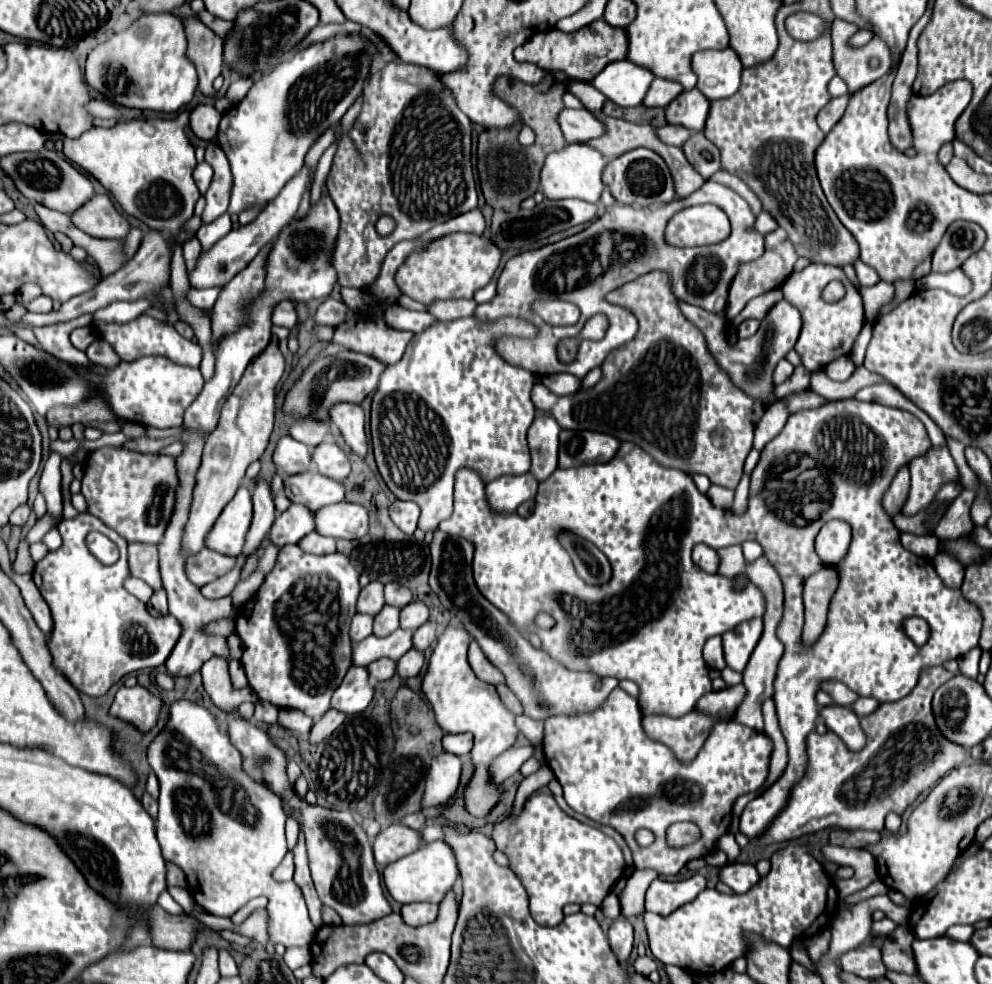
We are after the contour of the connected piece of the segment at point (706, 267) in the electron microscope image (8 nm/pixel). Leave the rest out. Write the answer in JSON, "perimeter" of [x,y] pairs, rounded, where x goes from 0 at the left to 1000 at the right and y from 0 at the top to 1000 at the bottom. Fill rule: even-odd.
{"perimeter":[[[712,184],[696,200],[679,202],[677,206],[671,206],[663,212],[653,212],[653,210],[639,212],[635,208],[617,208],[611,212],[611,216],[607,221],[597,225],[595,231],[591,231],[589,235],[585,235],[577,241],[571,241],[563,247],[548,249],[548,251],[536,253],[536,255],[526,255],[526,257],[514,261],[502,282],[500,302],[494,308],[482,310],[478,316],[478,322],[484,324],[486,328],[500,326],[504,322],[524,322],[540,332],[542,338],[536,345],[504,342],[500,347],[498,355],[504,363],[508,363],[510,369],[528,373],[544,383],[554,381],[554,379],[575,379],[575,381],[587,385],[593,377],[597,377],[599,373],[605,373],[617,355],[627,353],[629,349],[639,345],[639,340],[643,336],[641,320],[635,318],[633,314],[627,314],[623,310],[609,306],[609,300],[613,296],[627,292],[629,288],[633,288],[637,284],[643,284],[649,277],[669,275],[671,279],[675,279],[677,298],[683,306],[708,312],[722,320],[730,320],[733,313],[734,292],[736,292],[738,282],[742,279],[744,269],[760,265],[770,256],[770,240],[758,235],[760,225],[762,225],[762,221],[758,218],[754,206],[738,192],[734,192],[726,186],[720,186],[720,184]],[[704,206],[720,206],[736,221],[736,227],[738,227],[736,241],[728,247],[714,249],[714,251],[683,253],[683,251],[671,249],[669,233],[671,233],[673,223],[679,216],[688,214],[690,210],[704,208]],[[609,237],[619,237],[621,241],[613,243],[613,247],[605,247],[605,241]],[[625,243],[627,243],[627,247],[625,247]],[[633,243],[637,245],[635,249],[633,249]],[[609,253],[613,253],[613,255],[617,253],[617,257],[609,259]],[[540,304],[567,304],[567,306],[579,308],[585,312],[585,318],[587,318],[585,326],[575,332],[552,330],[542,320],[538,320],[534,316],[534,312]],[[603,318],[609,318],[613,322],[611,342],[607,347],[589,345],[585,349],[581,367],[575,371],[565,369],[560,363],[563,347],[567,342],[581,342],[587,336],[589,328],[597,320],[603,320]]]}

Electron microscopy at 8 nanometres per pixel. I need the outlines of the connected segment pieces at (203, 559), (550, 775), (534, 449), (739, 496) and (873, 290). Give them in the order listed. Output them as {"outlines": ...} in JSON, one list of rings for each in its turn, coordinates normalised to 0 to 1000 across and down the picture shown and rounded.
{"outlines":[[[[204,558],[198,564],[192,564],[188,570],[188,586],[198,595],[204,597],[220,586],[224,586],[230,578],[234,578],[236,566],[222,564],[214,558]]],[[[548,777],[548,779],[544,779],[540,786],[536,786],[536,788],[532,788],[532,790],[528,790],[526,792],[526,796],[524,796],[524,800],[522,800],[522,806],[520,806],[520,814],[518,814],[518,826],[522,826],[524,824],[524,820],[526,820],[526,816],[536,808],[536,804],[540,804],[540,802],[544,802],[544,800],[548,800],[548,798],[552,798],[556,792],[558,792],[558,786],[552,777]]],[[[540,424],[532,436],[532,454],[536,464],[534,483],[542,489],[552,487],[563,475],[565,432],[556,424]]],[[[750,483],[746,493],[742,495],[742,501],[740,501],[740,511],[738,511],[738,519],[740,521],[750,521],[752,519],[752,513],[754,513],[754,493],[756,493],[756,485]]],[[[885,286],[881,292],[873,292],[873,294],[869,292],[867,300],[869,300],[869,308],[871,308],[872,323],[879,325],[893,308],[897,308],[901,304],[903,294],[895,286]]]]}

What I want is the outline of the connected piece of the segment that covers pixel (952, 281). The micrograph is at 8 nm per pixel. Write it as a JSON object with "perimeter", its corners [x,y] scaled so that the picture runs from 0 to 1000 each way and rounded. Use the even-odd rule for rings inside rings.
{"perimeter":[[[966,271],[956,277],[938,277],[925,286],[925,292],[931,294],[952,294],[960,300],[976,300],[980,296],[980,286],[974,282],[974,277]]]}

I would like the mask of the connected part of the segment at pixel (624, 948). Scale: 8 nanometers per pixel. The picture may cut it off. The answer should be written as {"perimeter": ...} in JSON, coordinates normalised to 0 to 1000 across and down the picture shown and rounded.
{"perimeter":[[[623,932],[615,940],[613,954],[615,954],[615,962],[621,968],[621,973],[625,975],[625,979],[631,981],[631,975],[633,975],[633,971],[637,966],[637,960],[639,960],[639,944],[637,944],[635,936],[629,934],[629,932]]]}

